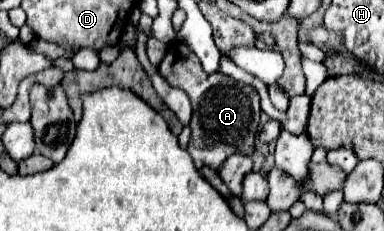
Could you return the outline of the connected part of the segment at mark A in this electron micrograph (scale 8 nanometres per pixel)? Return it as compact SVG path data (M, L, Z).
M172 41L168 45L168 51L158 69L172 87L184 89L192 101L194 113L190 121L192 137L188 143L188 153L192 155L194 165L198 169L202 165L218 169L232 153L244 153L244 155L254 153L254 141L260 123L260 97L254 87L246 85L238 89L238 85L230 77L218 71L208 75L202 69L200 59L194 53L190 53L190 49L180 41Z

